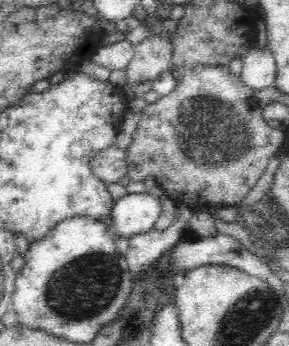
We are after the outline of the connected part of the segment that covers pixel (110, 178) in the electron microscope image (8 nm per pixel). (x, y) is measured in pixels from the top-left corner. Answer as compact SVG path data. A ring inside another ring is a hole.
M115 145L99 151L89 163L93 176L107 186L119 184L128 171L128 165L125 151Z

